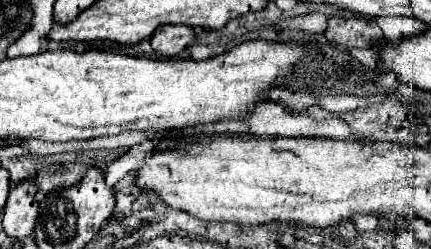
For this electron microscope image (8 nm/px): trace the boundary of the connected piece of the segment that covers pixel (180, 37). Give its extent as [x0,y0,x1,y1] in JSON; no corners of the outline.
[152,25,196,57]

